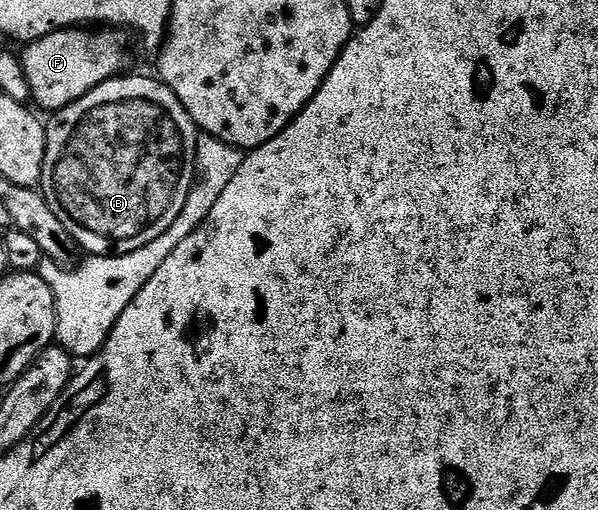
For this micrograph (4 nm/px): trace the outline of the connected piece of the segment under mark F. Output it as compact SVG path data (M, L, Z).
M84 26L63 28L40 40L33 40L22 52L26 78L32 87L32 100L48 108L49 113L73 104L102 82L121 75L124 68L124 44L116 30L89 30Z

